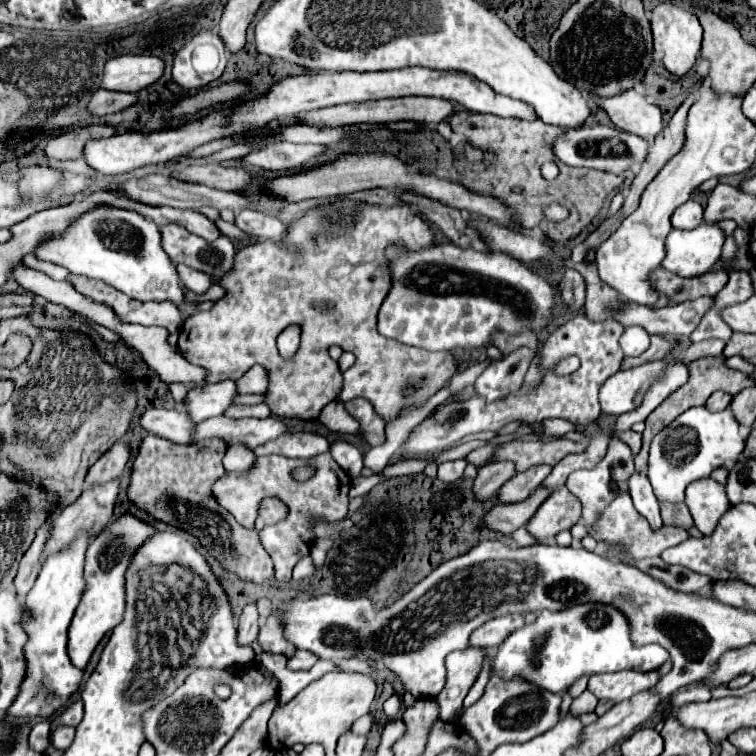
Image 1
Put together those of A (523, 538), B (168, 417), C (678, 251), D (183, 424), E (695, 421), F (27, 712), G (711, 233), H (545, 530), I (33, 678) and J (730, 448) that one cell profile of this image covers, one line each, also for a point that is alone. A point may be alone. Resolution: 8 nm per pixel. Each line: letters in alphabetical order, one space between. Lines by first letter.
A
B D
C G
E J
F I
H

